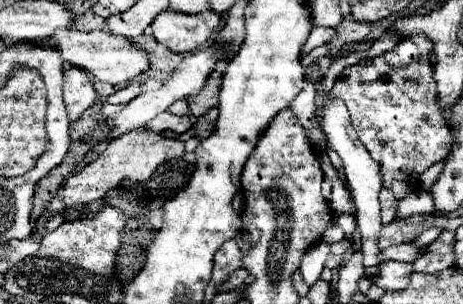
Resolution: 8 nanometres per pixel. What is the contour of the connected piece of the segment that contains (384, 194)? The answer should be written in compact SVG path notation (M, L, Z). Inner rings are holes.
M388 188L380 190L380 204L382 204L382 220L390 222L396 218L396 210L398 210L398 202L392 192L388 192Z

